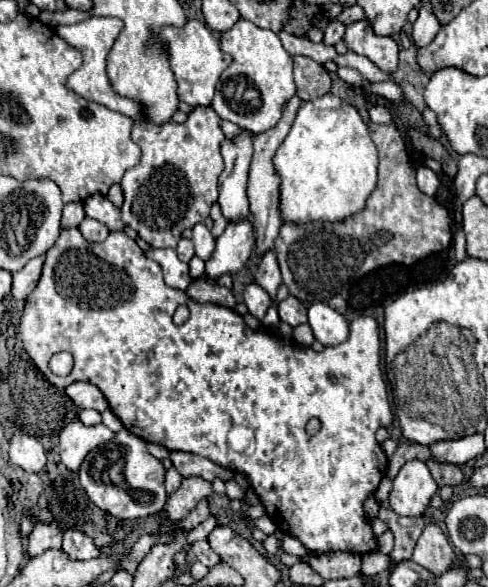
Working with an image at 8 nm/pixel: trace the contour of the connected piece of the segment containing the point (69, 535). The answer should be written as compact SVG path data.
M65 531L65 535L63 535L63 551L73 561L89 561L89 559L99 557L99 553L101 553L95 547L93 539L89 539L81 531Z

